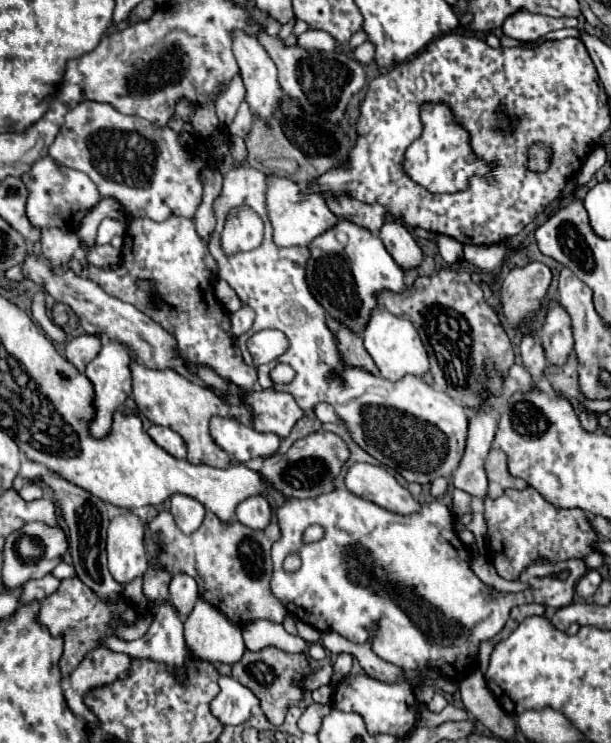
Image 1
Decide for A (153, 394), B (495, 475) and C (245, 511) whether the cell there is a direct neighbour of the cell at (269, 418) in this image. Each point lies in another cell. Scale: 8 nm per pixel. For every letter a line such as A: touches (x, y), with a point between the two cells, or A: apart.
A: touches (251, 410)
B: apart
C: apart

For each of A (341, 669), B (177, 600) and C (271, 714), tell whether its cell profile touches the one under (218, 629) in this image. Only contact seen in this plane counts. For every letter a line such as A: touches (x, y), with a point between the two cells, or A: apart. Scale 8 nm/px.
A: apart
B: touches (191, 609)
C: touches (240, 658)

